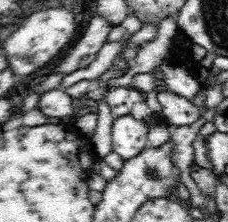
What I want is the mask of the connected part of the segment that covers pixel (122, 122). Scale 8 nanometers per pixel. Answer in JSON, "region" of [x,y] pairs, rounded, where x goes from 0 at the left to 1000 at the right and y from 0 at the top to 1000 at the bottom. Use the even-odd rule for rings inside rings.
{"region":[[[579,514],[491,545],[491,662],[544,721],[618,694],[649,653],[654,554]]]}

